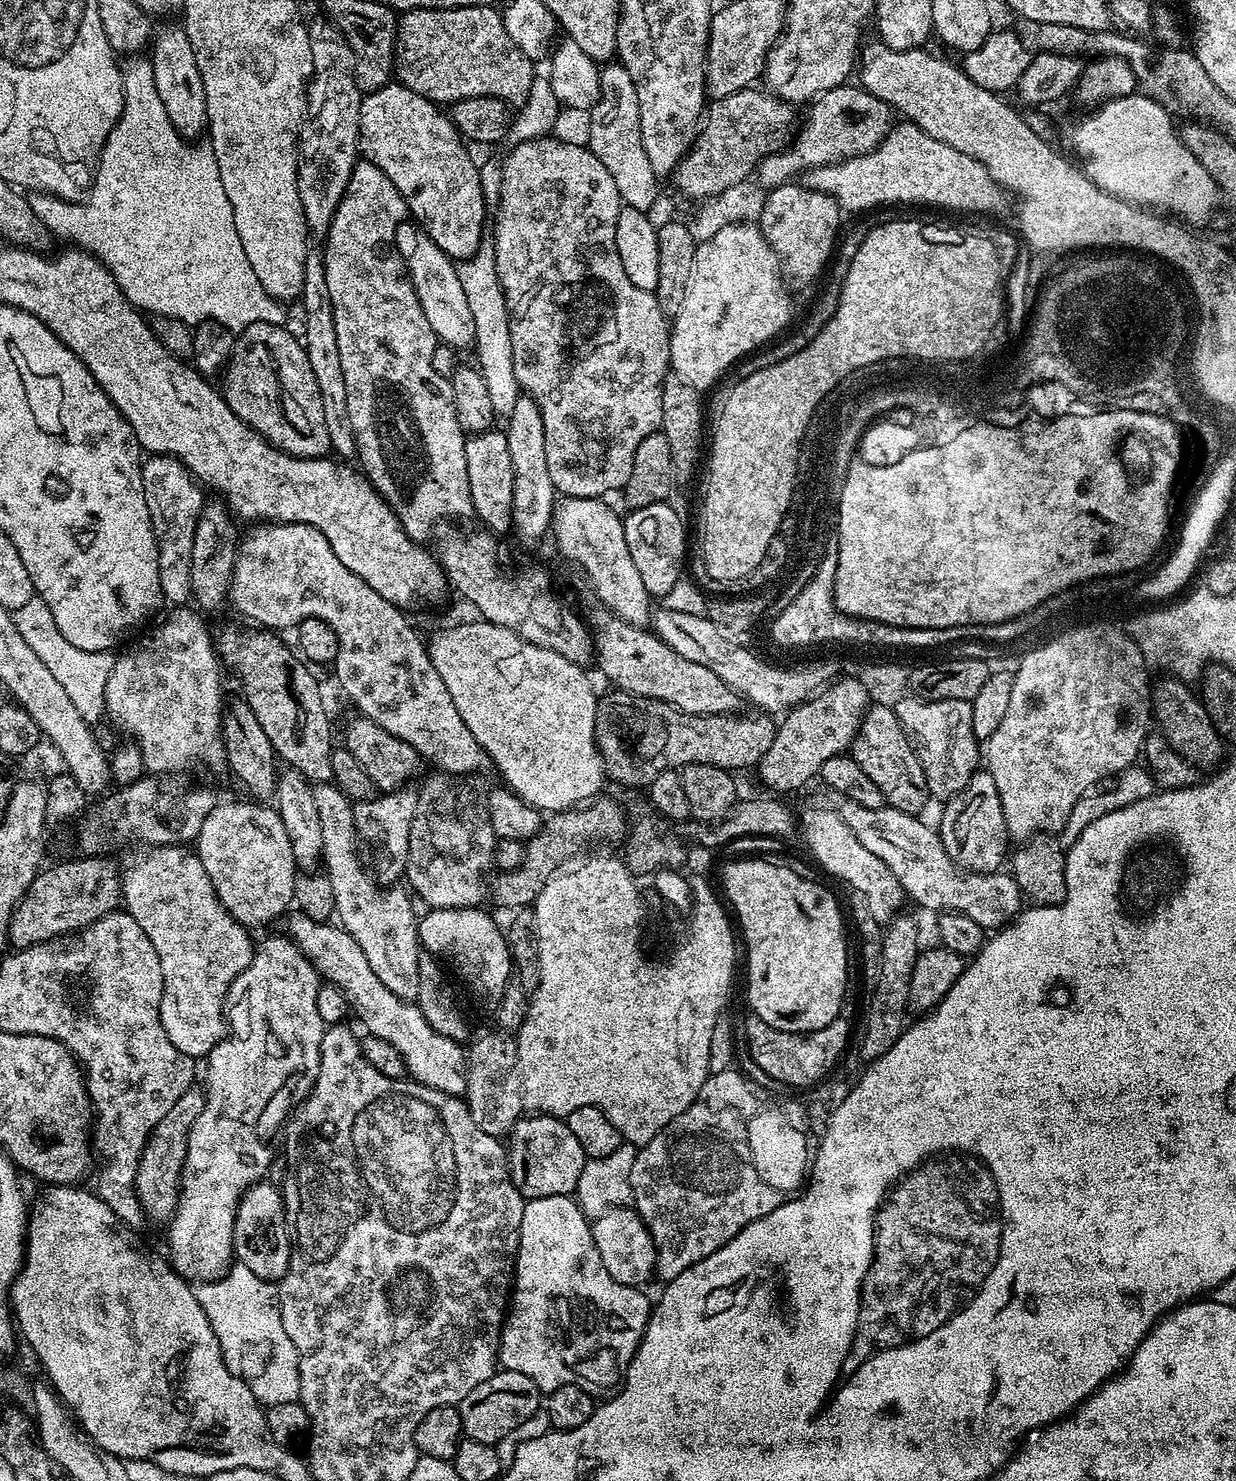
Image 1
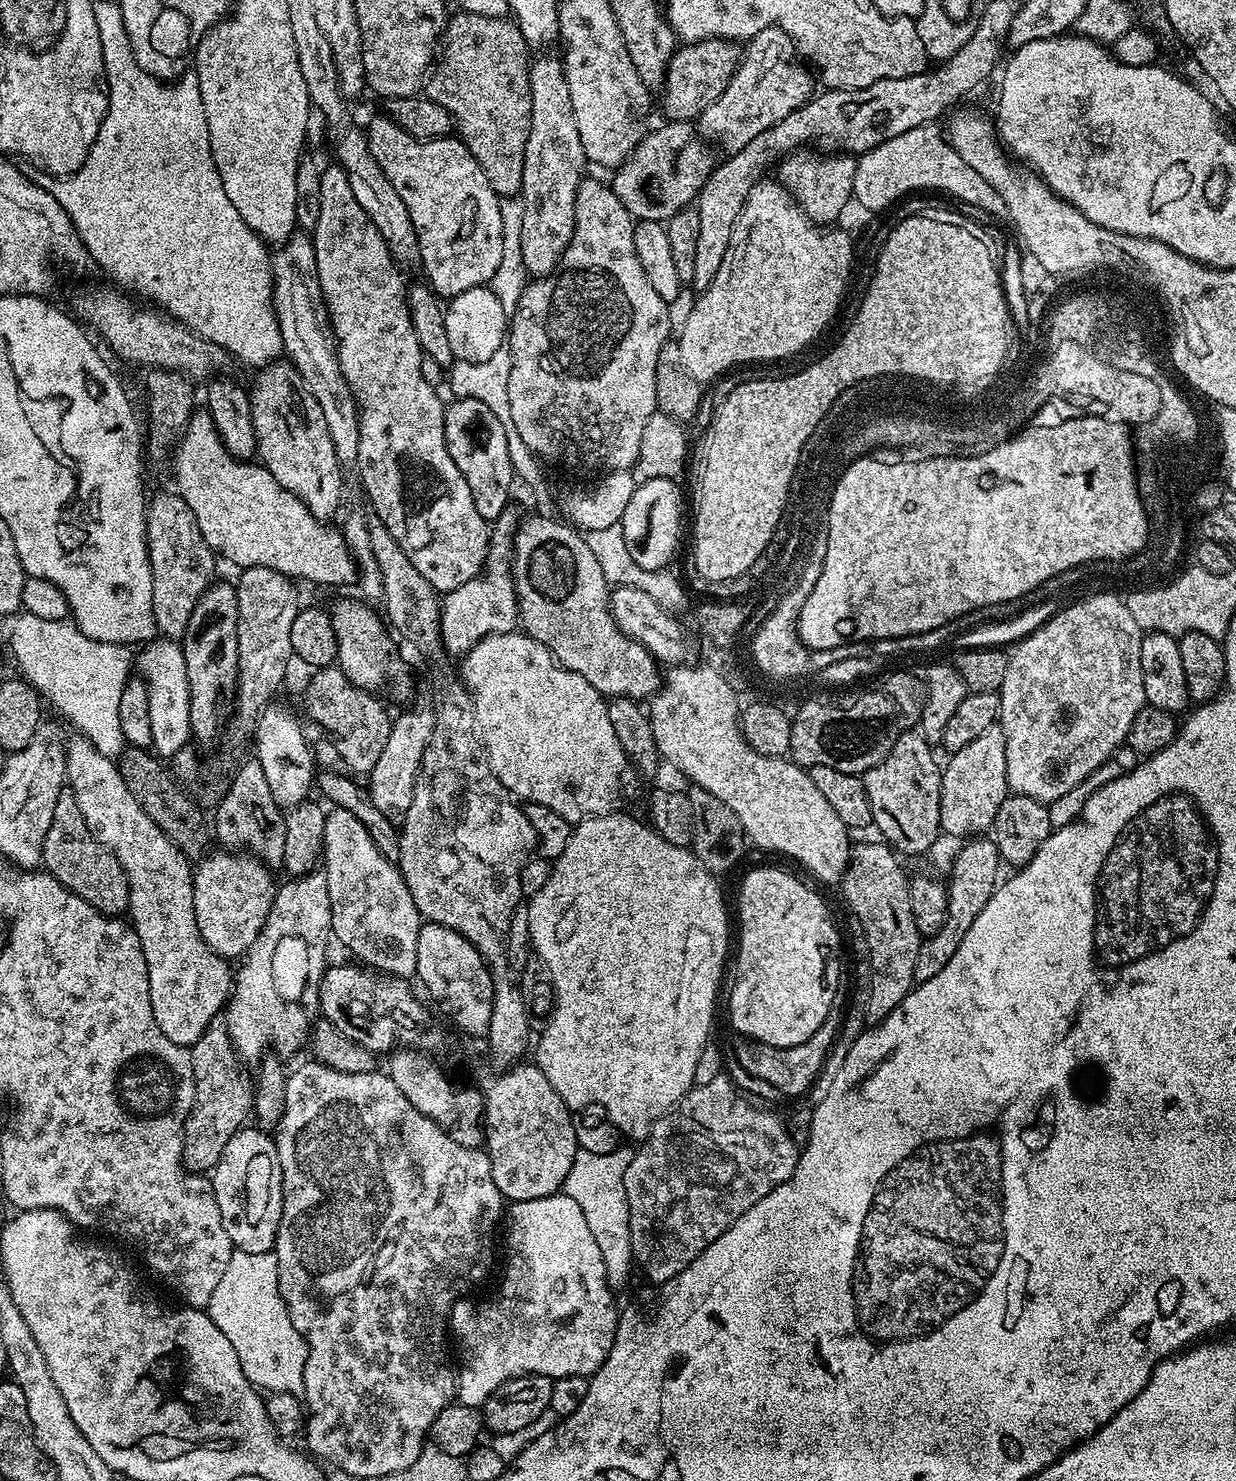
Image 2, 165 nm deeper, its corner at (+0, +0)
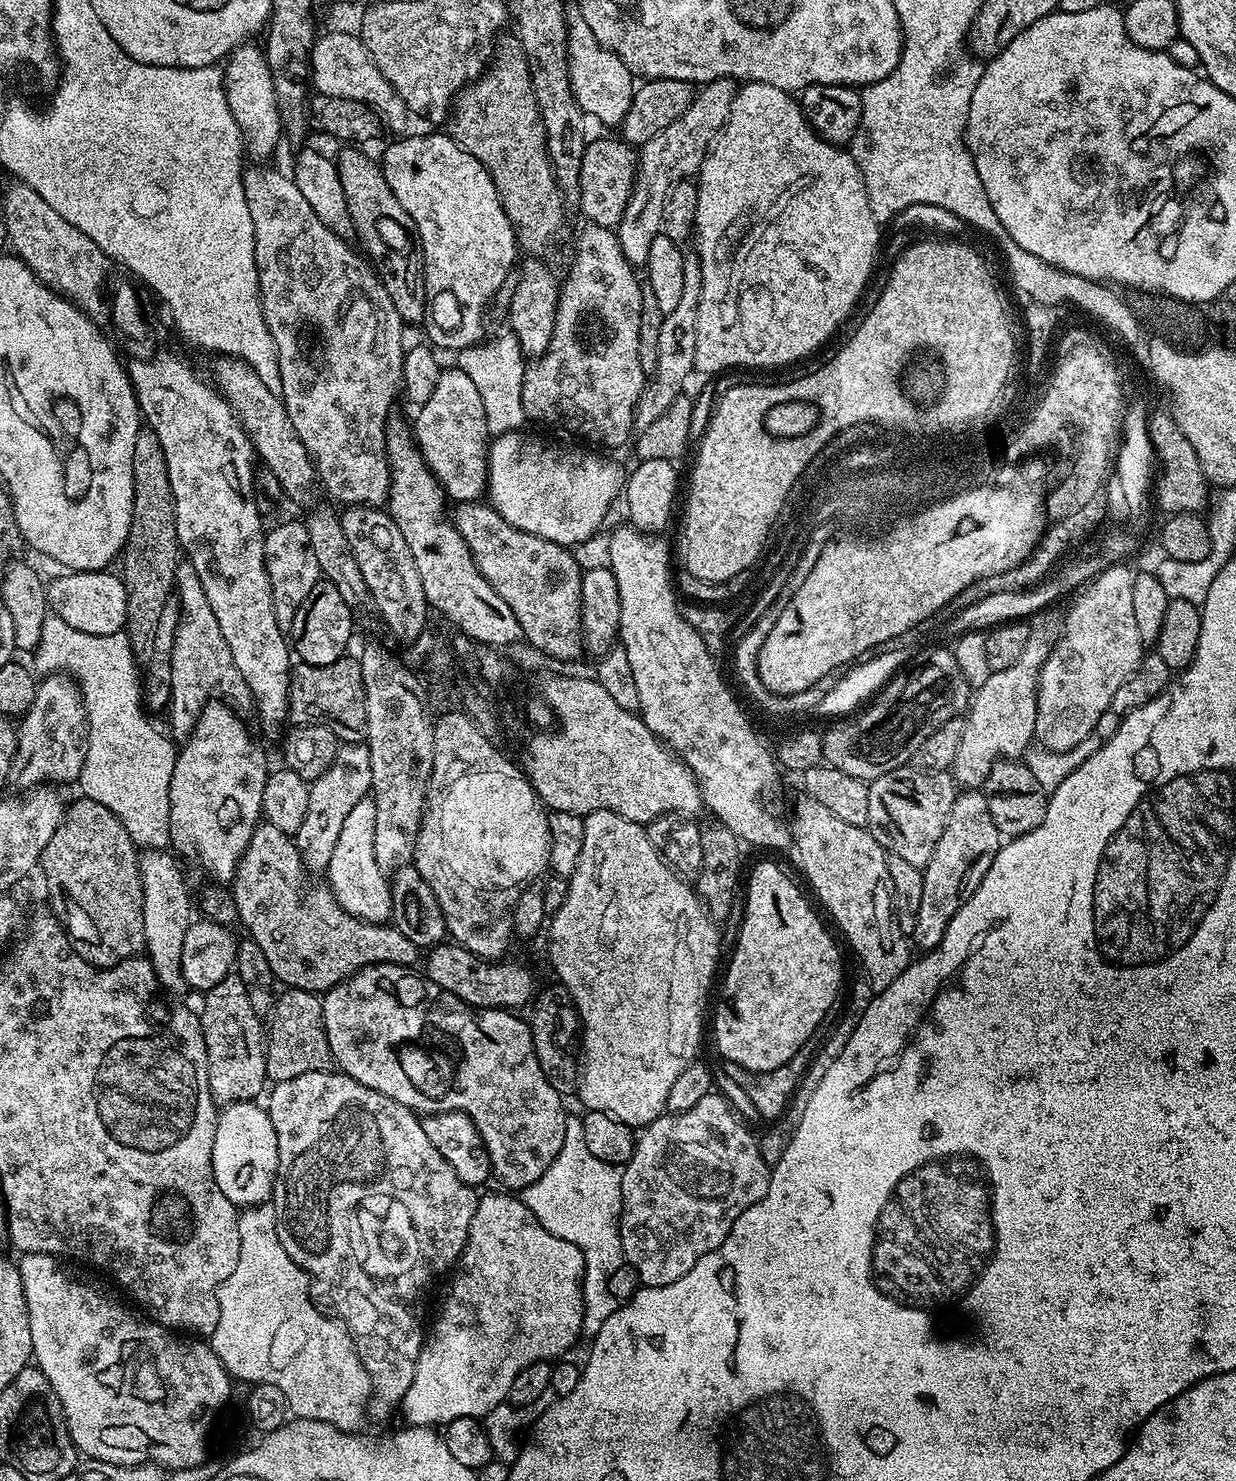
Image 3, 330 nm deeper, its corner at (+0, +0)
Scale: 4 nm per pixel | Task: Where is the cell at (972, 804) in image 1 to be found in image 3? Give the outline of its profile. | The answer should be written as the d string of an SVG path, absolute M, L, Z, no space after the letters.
M1040 630L1033 631L1030 642L1026 642L1026 650L1022 650L1022 658L1018 658L1018 662L1014 662L1014 666L1007 670L989 672L986 682L982 682L980 687L975 689L970 707L963 717L962 742L958 742L958 754L954 754L950 769L950 775L957 785L968 790L979 789L995 764L1002 760L1023 757L1028 751L1036 732L1036 677L1039 676L1044 657L1049 651L1050 639L1048 640L1047 634Z

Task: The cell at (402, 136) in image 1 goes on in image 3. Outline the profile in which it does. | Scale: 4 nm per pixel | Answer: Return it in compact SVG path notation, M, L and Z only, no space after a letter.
M432 130L429 136L405 135L396 138L384 152L382 167L384 177L402 210L410 214L416 227L415 235L420 236L418 251L424 255L422 271L426 298L428 299L427 319L440 332L452 332L453 349L470 348L481 343L484 332L484 307L504 288L504 279L512 272L512 263L518 253L516 229L512 227L500 195L496 193L490 174L474 158L456 143L451 135L443 136L440 130Z

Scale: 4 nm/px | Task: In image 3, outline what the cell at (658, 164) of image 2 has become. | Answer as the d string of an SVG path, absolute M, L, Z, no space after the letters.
M623 139L592 140L584 145L583 166L580 167L580 208L596 226L619 225L628 200L632 197L632 185L636 183L638 152Z

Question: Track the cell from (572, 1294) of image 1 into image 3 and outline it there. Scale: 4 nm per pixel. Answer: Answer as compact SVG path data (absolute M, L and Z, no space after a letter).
M504 1190L499 1191L492 1192L489 1196L481 1195L477 1199L474 1218L470 1222L470 1230L468 1231L468 1241L464 1251L460 1253L458 1267L455 1269L455 1272L457 1271L456 1277L453 1278L452 1285L449 1286L448 1293L445 1294L444 1301L440 1304L440 1313L437 1314L436 1321L433 1324L431 1321L430 1327L427 1329L424 1345L414 1370L414 1380L410 1382L410 1390L406 1390L402 1401L405 1421L409 1425L443 1426L449 1424L454 1418L466 1418L467 1416L483 1418L487 1416L490 1410L494 1410L499 1404L508 1400L508 1391L514 1378L518 1378L518 1374L522 1370L526 1370L526 1366L552 1362L563 1357L567 1353L564 1351L575 1342L576 1335L579 1334L580 1328L582 1329L582 1284L578 1279L582 1272L582 1257L578 1246L546 1231L541 1224L536 1222L535 1216L529 1212L523 1199L516 1197L515 1200L512 1197L515 1195Z

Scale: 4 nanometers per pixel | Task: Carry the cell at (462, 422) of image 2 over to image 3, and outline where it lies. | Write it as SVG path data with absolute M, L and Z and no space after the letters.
M449 368L449 372L448 369L441 371L438 387L435 388L430 402L419 405L417 412L420 413L416 416L416 424L414 423L414 435L429 470L438 477L445 493L451 499L453 496L453 501L456 502L476 502L485 495L488 486L490 433L486 424L486 410L474 382L470 382L470 378L466 378L466 374L462 374L459 368Z

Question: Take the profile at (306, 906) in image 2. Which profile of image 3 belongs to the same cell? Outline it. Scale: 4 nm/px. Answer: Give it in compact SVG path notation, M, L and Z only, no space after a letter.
M367 743L344 744L330 768L321 777L311 781L306 822L302 822L294 834L294 843L300 849L300 860L309 873L327 873L330 858L334 858L334 846L338 842L342 822L346 822L346 814L350 814L350 810L354 810L354 806L358 806L358 802L371 792L372 775Z

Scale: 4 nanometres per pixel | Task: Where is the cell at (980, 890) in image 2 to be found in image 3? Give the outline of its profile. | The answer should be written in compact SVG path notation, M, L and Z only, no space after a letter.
M964 790L959 793L950 810L946 830L934 846L930 862L922 869L924 885L922 886L922 906L918 906L916 925L910 934L920 950L937 948L948 929L948 923L958 914L961 906L982 886L982 878L990 870L1002 847L1002 837L998 826L990 818L988 798L980 790Z

